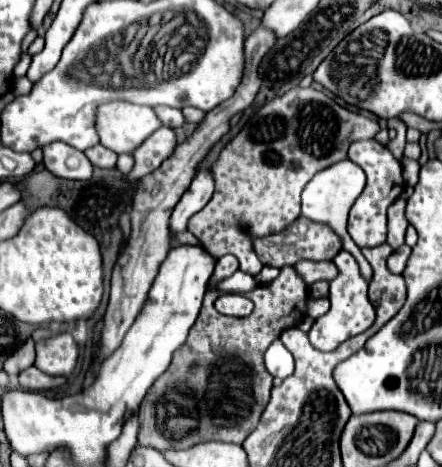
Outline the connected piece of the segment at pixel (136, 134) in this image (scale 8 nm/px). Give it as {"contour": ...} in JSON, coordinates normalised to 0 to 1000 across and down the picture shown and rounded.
{"contour":[[[258,216],[217,233],[217,281],[226,306],[258,328],[299,328],[335,289],[362,272],[344,229]]]}

